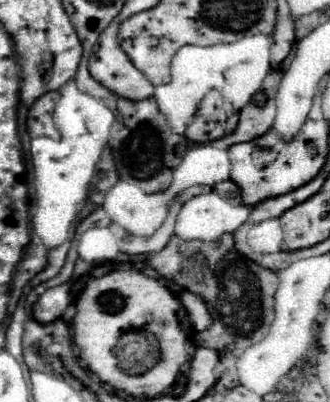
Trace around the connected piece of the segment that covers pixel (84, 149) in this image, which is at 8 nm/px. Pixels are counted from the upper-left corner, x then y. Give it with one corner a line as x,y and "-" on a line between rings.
75,81
59,89
61,101
55,107
55,127
61,133
59,139
37,137
31,139
33,176
35,176
35,207
33,207
33,232
49,249
59,247
67,241
71,225
79,219
81,209
89,199
89,183
93,179
95,165
109,141
109,131
115,121
113,111
81,93

